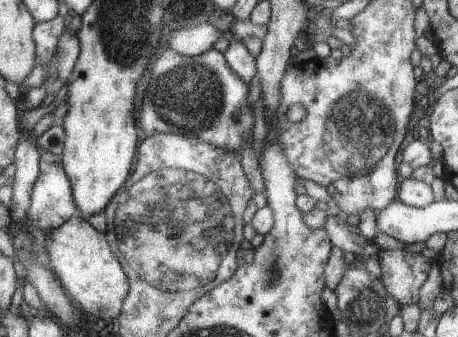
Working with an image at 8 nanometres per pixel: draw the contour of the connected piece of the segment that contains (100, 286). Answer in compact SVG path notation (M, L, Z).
M83 216L70 218L61 226L48 233L50 241L46 244L48 247L47 254L49 261L47 266L54 272L59 279L61 286L66 290L69 296L72 296L75 302L79 302L79 306L93 316L100 318L118 318L122 312L124 298L129 292L129 279L126 272L123 271L121 264L115 253L109 247L107 237L99 232L88 220Z

